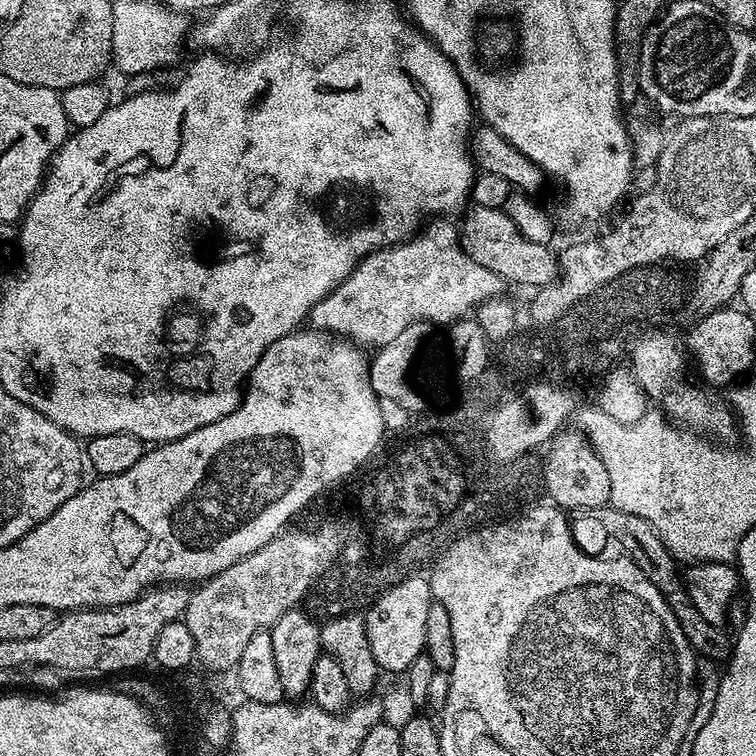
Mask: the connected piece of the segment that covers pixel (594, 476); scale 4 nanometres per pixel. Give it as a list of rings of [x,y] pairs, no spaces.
[[[557,432],[548,450],[548,460],[546,456],[542,464],[542,488],[553,505],[563,510],[579,510],[603,508],[611,501],[610,474],[583,432]]]

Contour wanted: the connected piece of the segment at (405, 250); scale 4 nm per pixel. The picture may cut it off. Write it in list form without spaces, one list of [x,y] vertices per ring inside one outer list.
[[[429,219],[423,225],[422,231],[407,242],[384,248],[380,252],[371,252],[369,256],[364,257],[329,296],[315,304],[310,317],[311,327],[350,340],[361,349],[379,350],[385,348],[396,335],[406,330],[406,326],[414,322],[427,320],[433,326],[448,326],[467,317],[482,302],[501,295],[500,276],[494,274],[494,270],[480,266],[470,254],[464,252],[457,225],[452,225],[448,220],[451,219]]]

